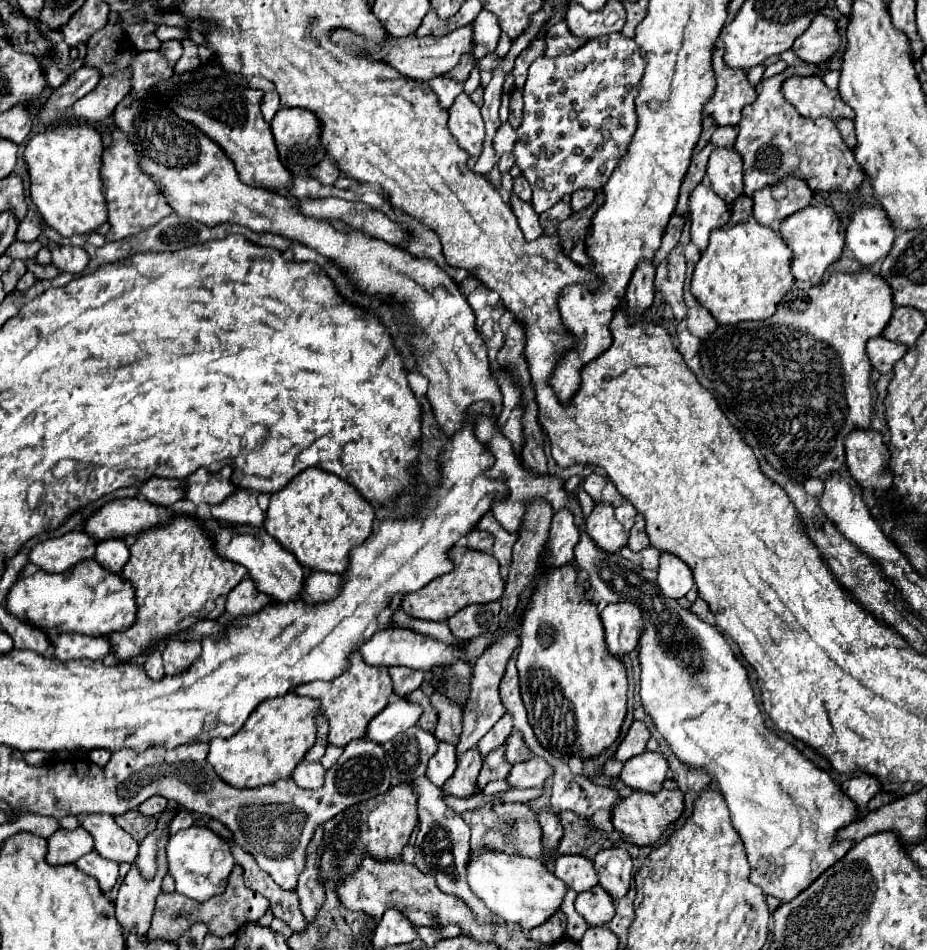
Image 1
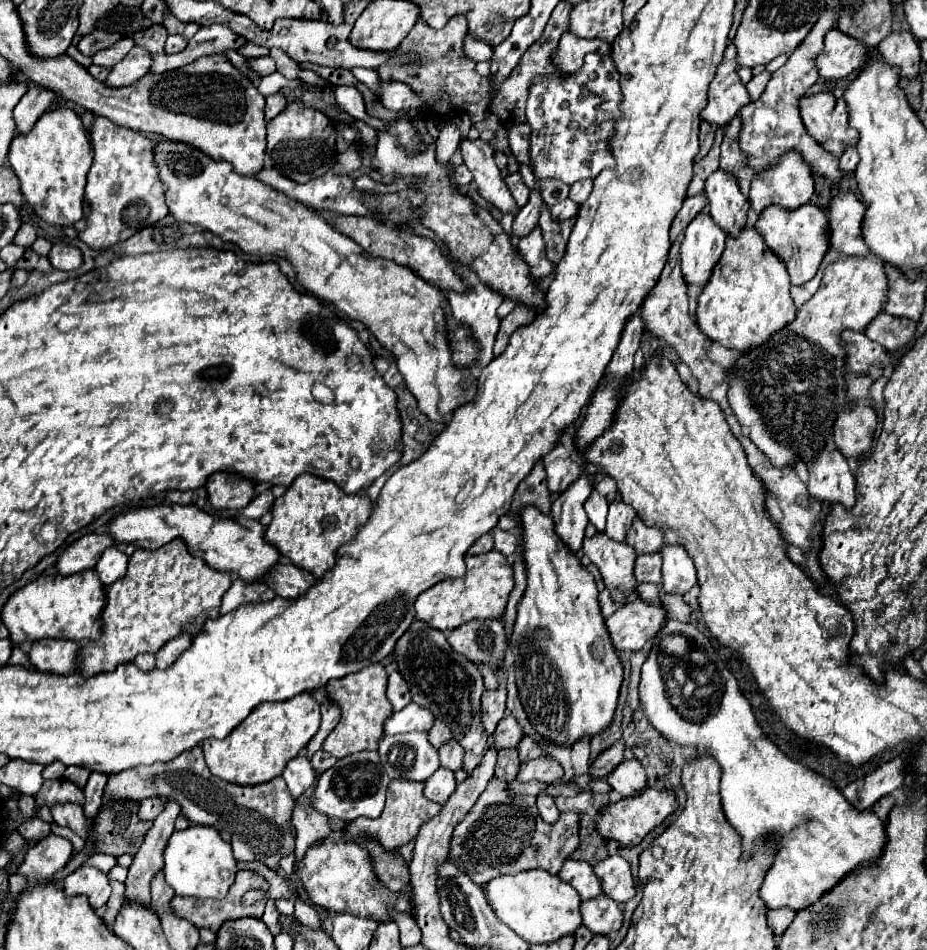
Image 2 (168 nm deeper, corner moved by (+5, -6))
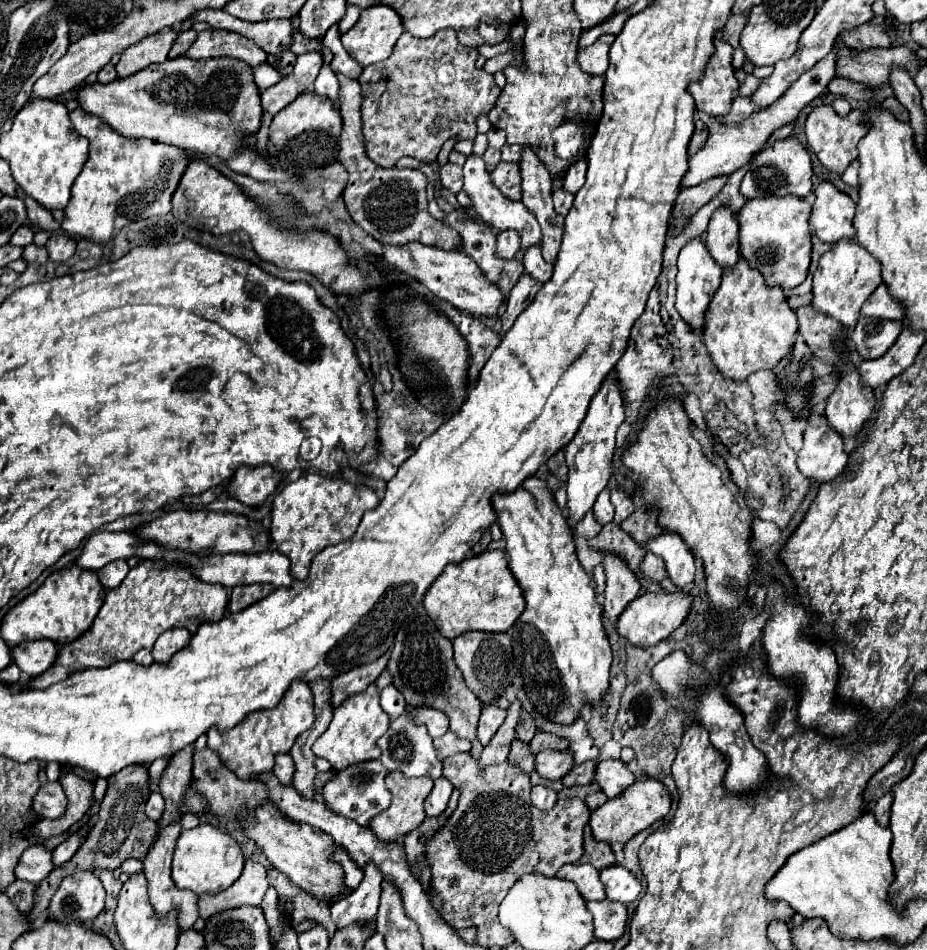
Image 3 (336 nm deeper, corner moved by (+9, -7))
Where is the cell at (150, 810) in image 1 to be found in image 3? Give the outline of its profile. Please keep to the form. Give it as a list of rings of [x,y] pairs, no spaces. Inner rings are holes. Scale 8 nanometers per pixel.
[[[155,792],[155,794],[149,796],[149,800],[147,800],[147,804],[145,804],[145,814],[147,814],[151,820],[157,822],[157,820],[161,818],[161,814],[163,814],[163,808],[165,808],[163,796],[161,796],[159,792]]]

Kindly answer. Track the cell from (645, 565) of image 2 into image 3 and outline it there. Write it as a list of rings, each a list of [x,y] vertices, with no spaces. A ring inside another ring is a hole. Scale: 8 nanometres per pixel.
[[[647,552],[641,566],[639,566],[639,572],[643,578],[649,578],[651,582],[661,582],[667,578],[667,572],[665,572],[665,564],[659,556],[655,556],[653,552]]]

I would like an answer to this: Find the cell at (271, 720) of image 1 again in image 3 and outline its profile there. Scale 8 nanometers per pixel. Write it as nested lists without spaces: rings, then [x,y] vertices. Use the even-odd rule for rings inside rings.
[[[295,680],[277,708],[251,712],[227,732],[217,732],[217,728],[211,728],[207,732],[207,748],[211,748],[239,780],[259,778],[261,774],[273,770],[275,756],[289,752],[295,738],[309,730],[313,722],[313,692],[305,682]]]

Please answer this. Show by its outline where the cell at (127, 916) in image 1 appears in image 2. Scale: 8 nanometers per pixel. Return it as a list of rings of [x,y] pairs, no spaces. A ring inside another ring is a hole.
[[[173,799],[167,801],[163,813],[153,821],[153,827],[147,831],[143,845],[139,847],[133,865],[129,867],[129,875],[125,881],[127,899],[135,899],[149,907],[149,883],[155,871],[163,869],[163,851],[167,847],[169,837],[173,835],[175,819],[181,813],[181,805]]]

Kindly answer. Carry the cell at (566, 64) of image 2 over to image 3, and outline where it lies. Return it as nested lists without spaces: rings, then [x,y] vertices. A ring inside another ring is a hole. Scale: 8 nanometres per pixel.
[[[605,34],[599,36],[589,48],[579,48],[577,50],[577,64],[583,72],[591,74],[591,76],[603,76],[607,66],[609,66],[609,46],[613,44],[615,36]]]

